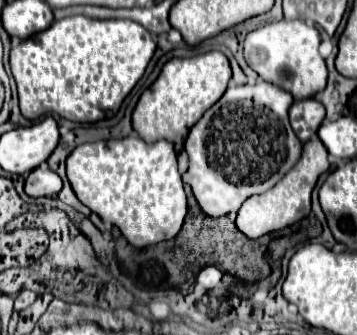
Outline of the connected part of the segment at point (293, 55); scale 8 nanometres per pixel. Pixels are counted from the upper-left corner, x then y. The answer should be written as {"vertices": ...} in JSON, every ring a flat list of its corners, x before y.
{"vertices":[[280,20,256,28,244,40,244,58,252,70,260,74,266,82,272,82,288,90,294,100,304,100,324,90,326,86,326,62,318,52,320,32,314,24,304,20]]}

